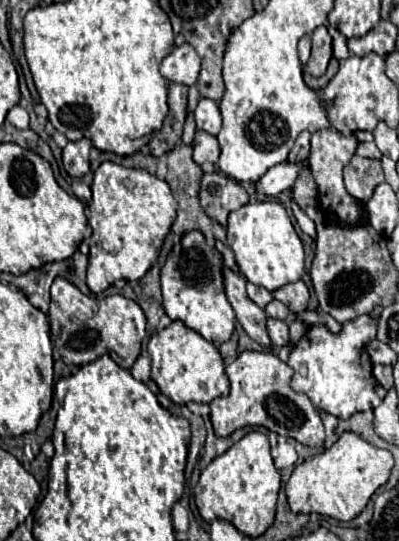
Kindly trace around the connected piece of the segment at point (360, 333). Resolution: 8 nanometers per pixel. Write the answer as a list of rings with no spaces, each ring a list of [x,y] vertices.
[[[369,314],[343,324],[339,334],[329,332],[325,326],[311,326],[305,336],[291,350],[289,366],[295,370],[291,388],[295,392],[307,394],[309,400],[319,408],[337,418],[349,418],[355,412],[375,410],[381,402],[377,396],[377,380],[373,376],[373,364],[367,354],[367,344],[375,338],[377,320]]]

